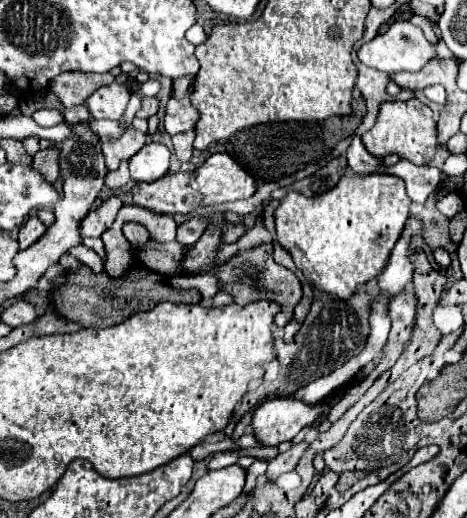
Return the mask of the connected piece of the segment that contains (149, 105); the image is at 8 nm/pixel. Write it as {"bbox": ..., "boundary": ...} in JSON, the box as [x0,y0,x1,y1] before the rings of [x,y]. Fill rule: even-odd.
{"bbox":[136,97,158,119],"boundary":[[[144,97],[144,99],[142,99],[142,107],[140,107],[140,111],[136,113],[136,117],[148,119],[150,115],[156,115],[156,111],[158,111],[158,97]]]}

